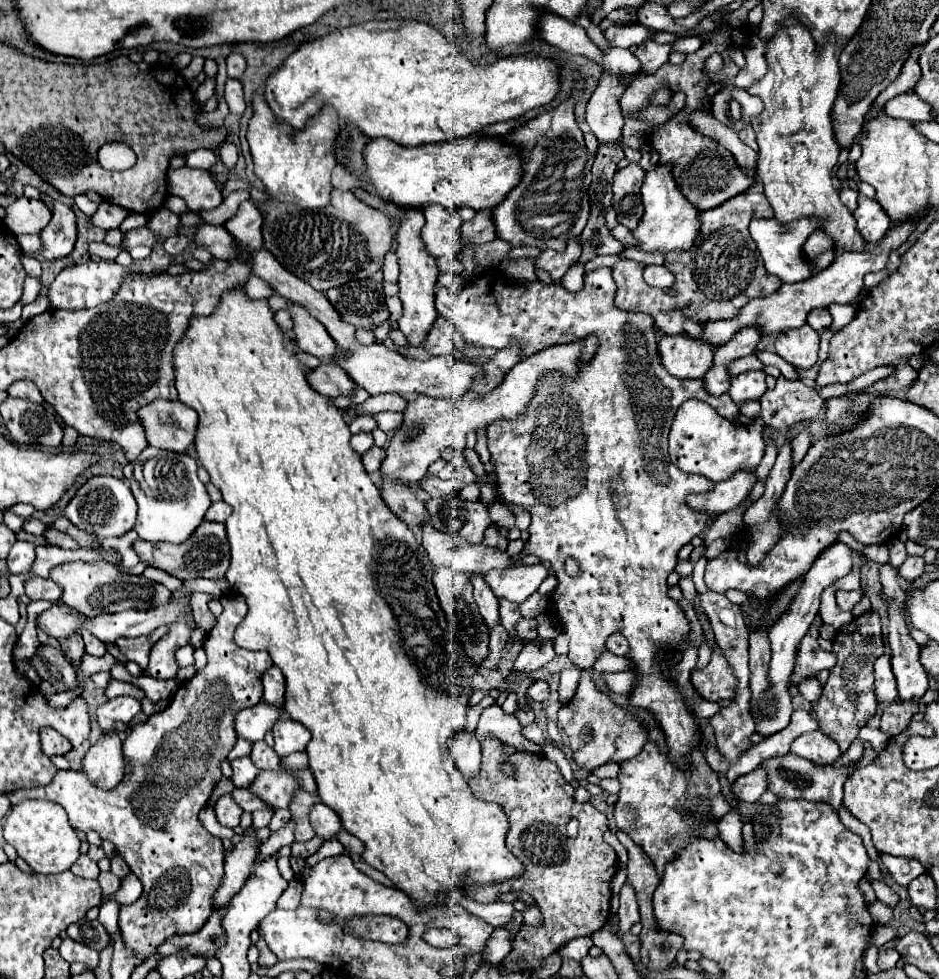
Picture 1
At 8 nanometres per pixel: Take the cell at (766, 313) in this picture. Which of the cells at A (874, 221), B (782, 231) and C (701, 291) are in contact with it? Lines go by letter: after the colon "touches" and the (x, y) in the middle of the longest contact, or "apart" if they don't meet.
A: touches (882, 237)
B: touches (798, 281)
C: touches (743, 306)

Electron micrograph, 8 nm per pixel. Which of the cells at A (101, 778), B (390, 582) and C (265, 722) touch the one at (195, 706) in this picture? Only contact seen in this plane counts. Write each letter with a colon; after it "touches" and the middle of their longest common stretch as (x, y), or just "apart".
A: touches (97, 784)
B: touches (240, 623)
C: touches (238, 712)

